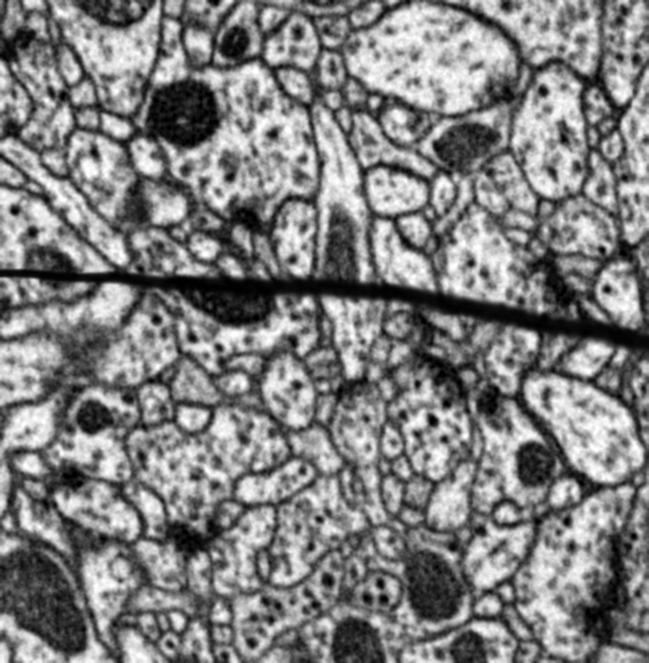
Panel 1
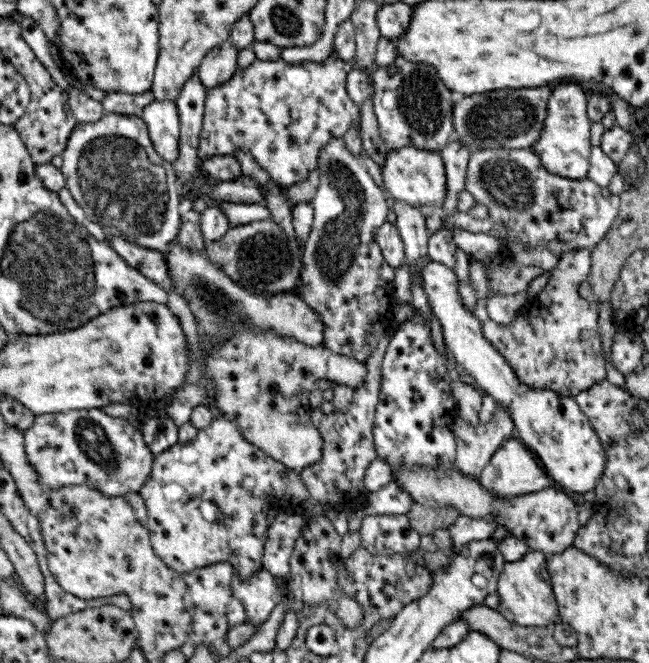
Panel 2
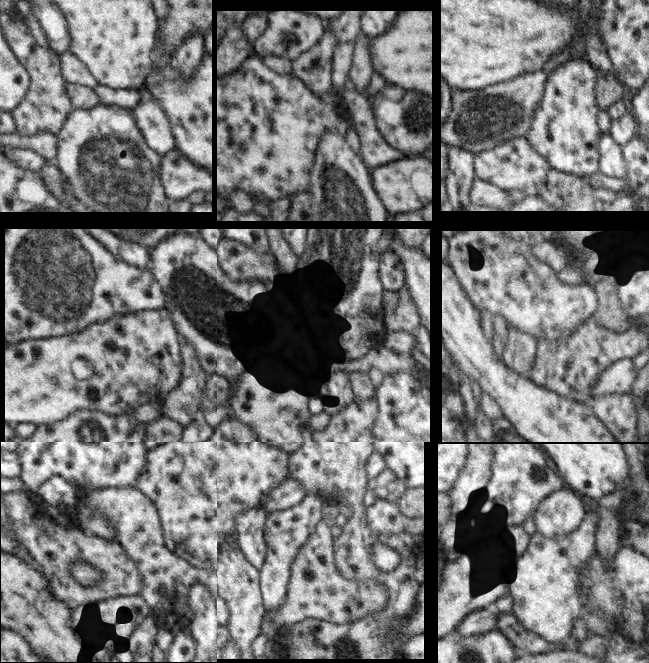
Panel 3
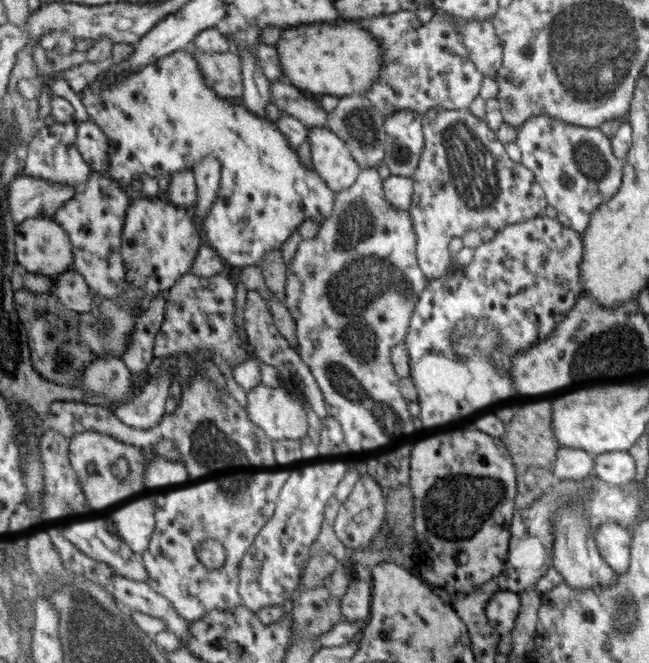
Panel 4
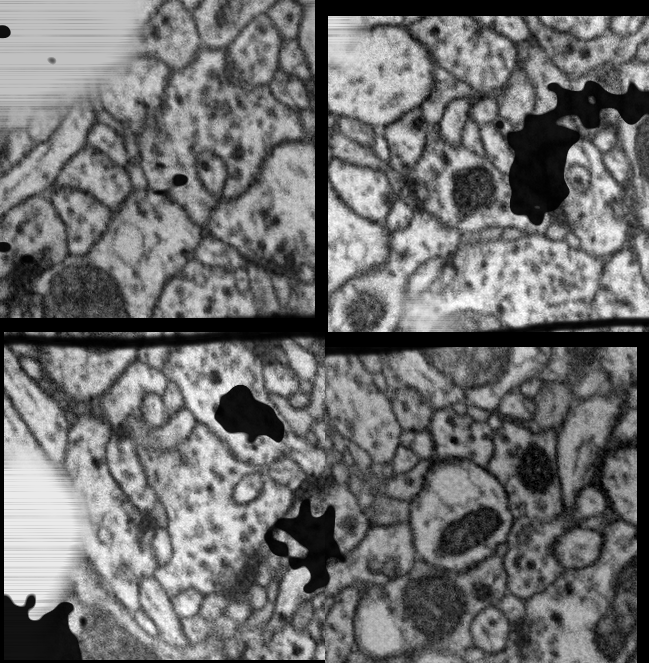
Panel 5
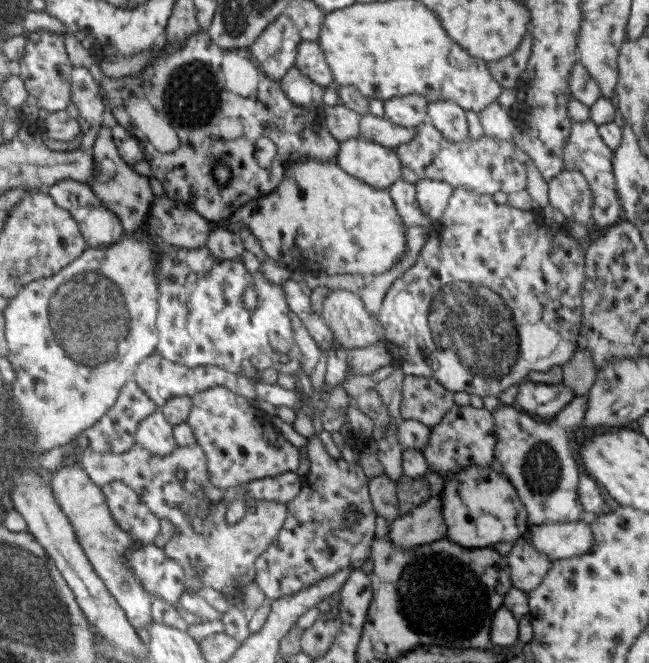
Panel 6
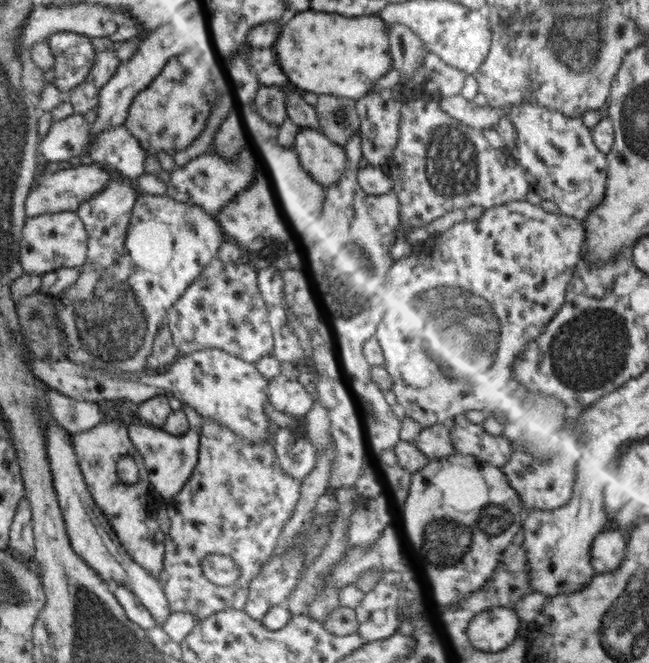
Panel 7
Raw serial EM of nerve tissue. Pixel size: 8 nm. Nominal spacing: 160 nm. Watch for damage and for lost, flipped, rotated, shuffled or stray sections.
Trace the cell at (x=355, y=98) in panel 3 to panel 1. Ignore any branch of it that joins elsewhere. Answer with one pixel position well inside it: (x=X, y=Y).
(x=371, y=149)

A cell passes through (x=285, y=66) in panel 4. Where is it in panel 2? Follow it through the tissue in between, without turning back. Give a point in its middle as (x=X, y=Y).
(x=629, y=27)

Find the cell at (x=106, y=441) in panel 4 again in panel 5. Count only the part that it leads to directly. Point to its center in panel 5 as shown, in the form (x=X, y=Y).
(x=117, y=540)

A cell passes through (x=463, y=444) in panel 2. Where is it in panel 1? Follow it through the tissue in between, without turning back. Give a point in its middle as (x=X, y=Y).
(x=449, y=508)

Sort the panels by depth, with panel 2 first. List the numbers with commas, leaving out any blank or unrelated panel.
2, 3, 1, 6, 5, 7, 4

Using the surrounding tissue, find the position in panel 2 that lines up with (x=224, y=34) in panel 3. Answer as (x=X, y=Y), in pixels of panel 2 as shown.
(x=226, y=23)

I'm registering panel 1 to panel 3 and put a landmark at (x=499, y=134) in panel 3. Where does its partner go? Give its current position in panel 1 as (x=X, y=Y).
(x=490, y=156)

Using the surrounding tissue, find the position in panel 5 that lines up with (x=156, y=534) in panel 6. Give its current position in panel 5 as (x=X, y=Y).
(x=159, y=522)

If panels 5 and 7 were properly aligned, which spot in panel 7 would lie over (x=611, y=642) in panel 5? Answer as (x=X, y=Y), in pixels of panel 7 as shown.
(x=624, y=638)

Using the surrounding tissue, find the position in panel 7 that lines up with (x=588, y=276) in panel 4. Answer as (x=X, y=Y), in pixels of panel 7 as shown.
(x=570, y=264)

